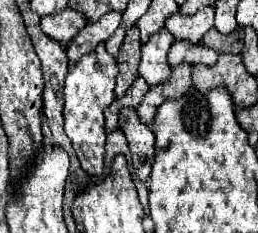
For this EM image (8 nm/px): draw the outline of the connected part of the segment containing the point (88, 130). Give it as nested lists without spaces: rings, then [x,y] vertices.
[[[100,44],[94,52],[86,54],[80,62],[70,66],[70,72],[64,82],[64,132],[72,140],[74,152],[80,160],[84,172],[98,176],[104,170],[104,110],[114,102],[114,84],[116,84],[118,64],[106,54],[104,44]]]

